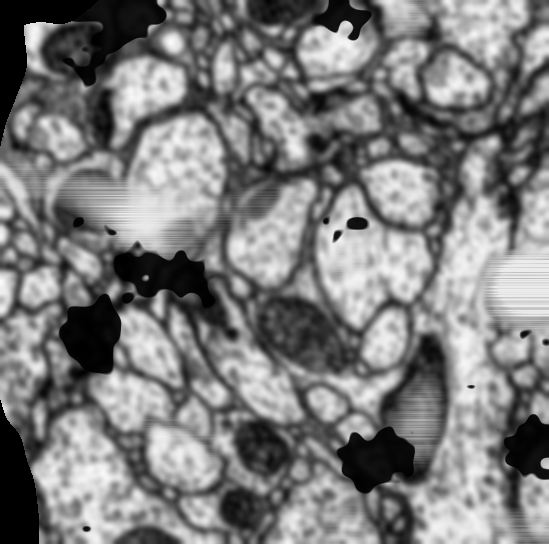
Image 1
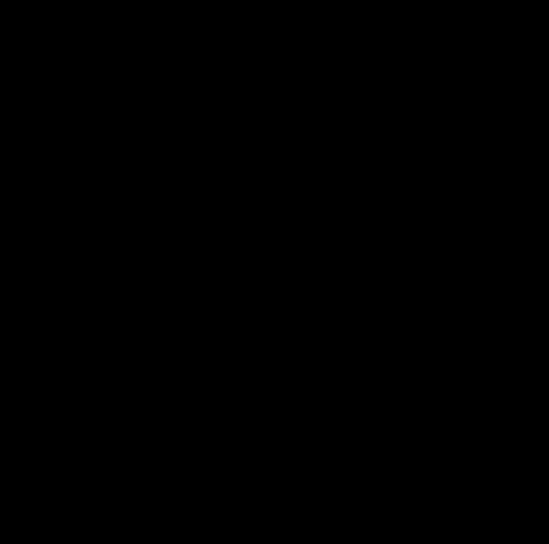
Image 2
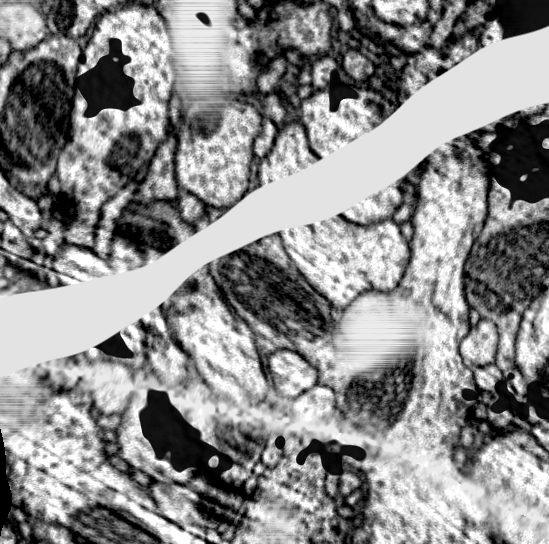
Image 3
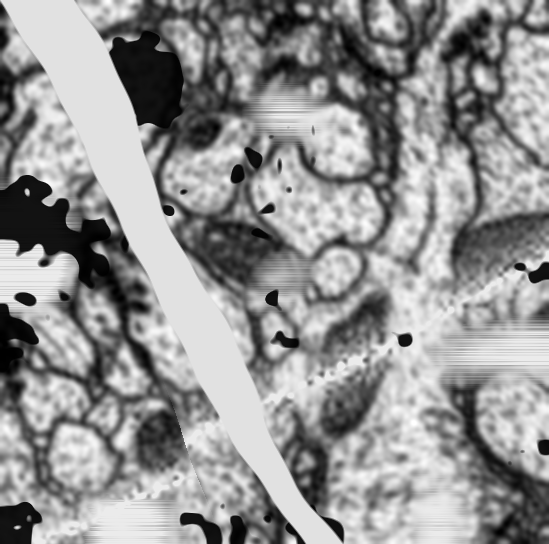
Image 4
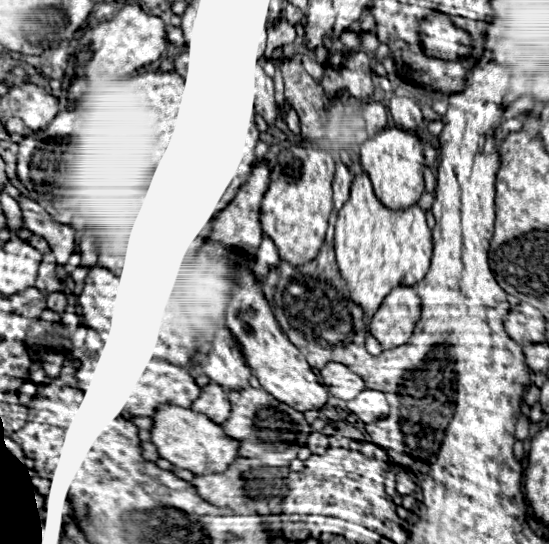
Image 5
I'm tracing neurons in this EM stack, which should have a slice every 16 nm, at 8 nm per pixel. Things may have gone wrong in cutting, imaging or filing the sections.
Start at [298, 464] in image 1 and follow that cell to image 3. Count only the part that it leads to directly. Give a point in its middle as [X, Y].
[272, 454]

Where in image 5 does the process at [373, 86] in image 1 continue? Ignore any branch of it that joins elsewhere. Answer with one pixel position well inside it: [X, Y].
[369, 42]

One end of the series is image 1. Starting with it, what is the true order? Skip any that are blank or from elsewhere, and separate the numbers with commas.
1, 3, 4, 5

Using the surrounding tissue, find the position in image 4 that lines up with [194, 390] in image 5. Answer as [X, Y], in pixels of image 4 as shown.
[89, 402]

